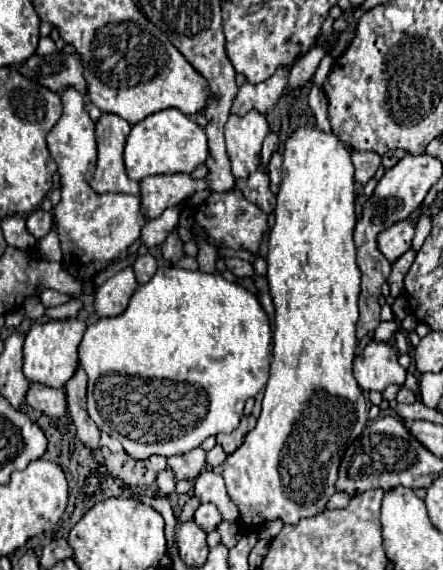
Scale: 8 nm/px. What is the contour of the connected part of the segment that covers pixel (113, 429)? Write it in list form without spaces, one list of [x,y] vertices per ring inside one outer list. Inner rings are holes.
[[[158,267],[156,275],[136,289],[132,295],[126,311],[116,317],[98,317],[94,323],[90,323],[84,331],[84,337],[78,345],[78,355],[84,371],[88,373],[88,415],[92,421],[110,437],[118,439],[126,453],[134,459],[148,459],[150,455],[178,455],[182,451],[190,451],[198,447],[206,437],[218,435],[218,433],[230,433],[234,427],[238,427],[242,415],[244,415],[244,403],[248,397],[254,397],[260,389],[264,389],[268,381],[268,367],[272,359],[272,331],[270,321],[258,301],[256,295],[252,295],[248,289],[226,281],[218,273],[202,273],[202,271],[188,271],[180,267]]]

